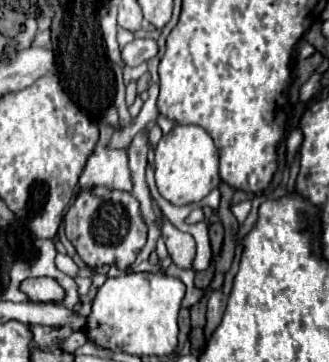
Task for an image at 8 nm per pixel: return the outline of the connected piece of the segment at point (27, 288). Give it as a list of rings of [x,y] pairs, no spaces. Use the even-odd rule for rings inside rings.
[[[28,277],[28,281],[20,283],[20,291],[32,303],[62,303],[64,299],[64,289],[52,277]]]

